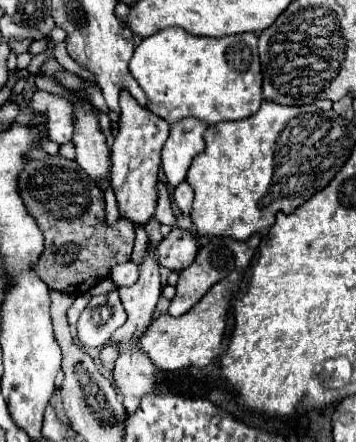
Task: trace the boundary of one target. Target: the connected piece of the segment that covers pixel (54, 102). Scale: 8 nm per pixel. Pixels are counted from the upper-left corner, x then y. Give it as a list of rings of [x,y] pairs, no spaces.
[[[35,91],[35,95],[29,101],[29,111],[39,117],[45,115],[47,139],[59,145],[71,141],[73,117],[71,117],[71,103],[67,99],[51,95],[47,91]]]

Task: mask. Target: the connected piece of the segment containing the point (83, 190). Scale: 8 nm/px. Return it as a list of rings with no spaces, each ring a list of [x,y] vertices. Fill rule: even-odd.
[[[47,157],[47,159],[35,159],[25,165],[21,175],[17,177],[17,187],[23,197],[25,209],[33,215],[37,221],[43,237],[45,237],[45,249],[35,265],[35,273],[39,275],[41,281],[45,281],[49,287],[55,287],[63,293],[71,295],[81,295],[87,293],[93,285],[109,277],[111,269],[119,263],[125,263],[131,259],[133,243],[135,243],[135,227],[127,219],[119,219],[117,225],[109,227],[105,225],[105,201],[103,201],[103,191],[95,185],[87,173],[69,159],[63,157]]]

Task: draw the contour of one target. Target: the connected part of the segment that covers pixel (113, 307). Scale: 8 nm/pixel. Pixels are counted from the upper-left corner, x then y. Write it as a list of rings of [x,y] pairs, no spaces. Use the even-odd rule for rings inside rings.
[[[113,289],[105,295],[89,299],[77,323],[77,339],[83,347],[103,347],[115,329],[127,319],[127,313],[119,301],[119,291]]]

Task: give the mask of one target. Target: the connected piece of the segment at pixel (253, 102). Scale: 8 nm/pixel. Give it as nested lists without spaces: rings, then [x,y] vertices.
[[[167,27],[135,47],[129,69],[147,93],[149,111],[169,125],[185,117],[195,117],[207,125],[245,119],[251,117],[263,101],[255,33],[213,39],[191,35],[179,27]]]

